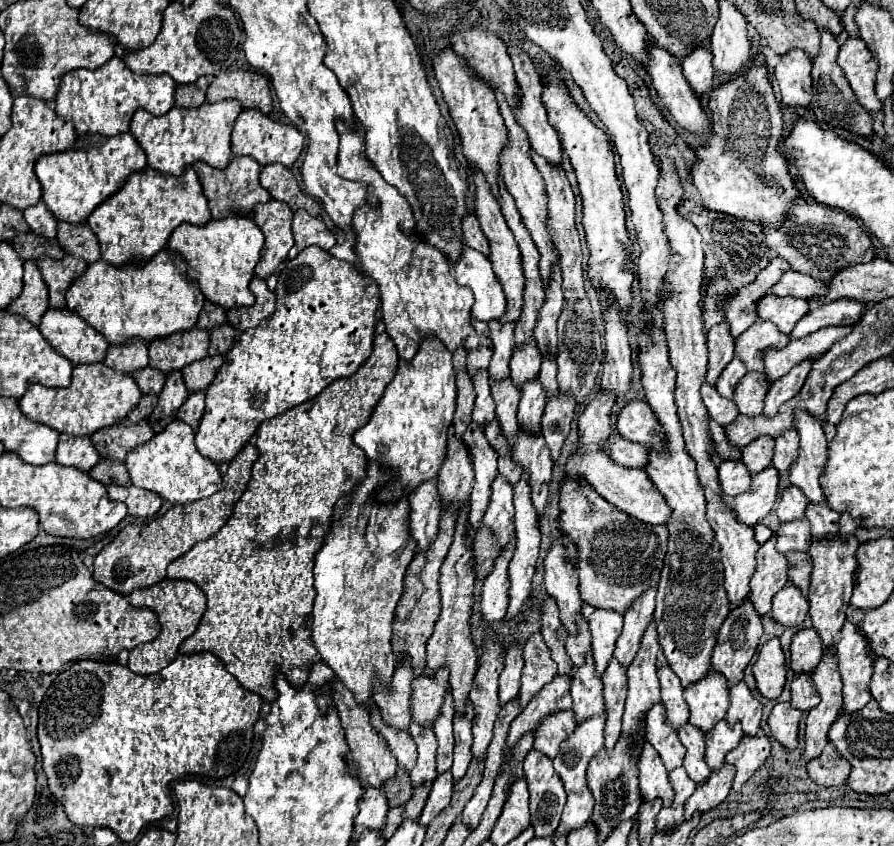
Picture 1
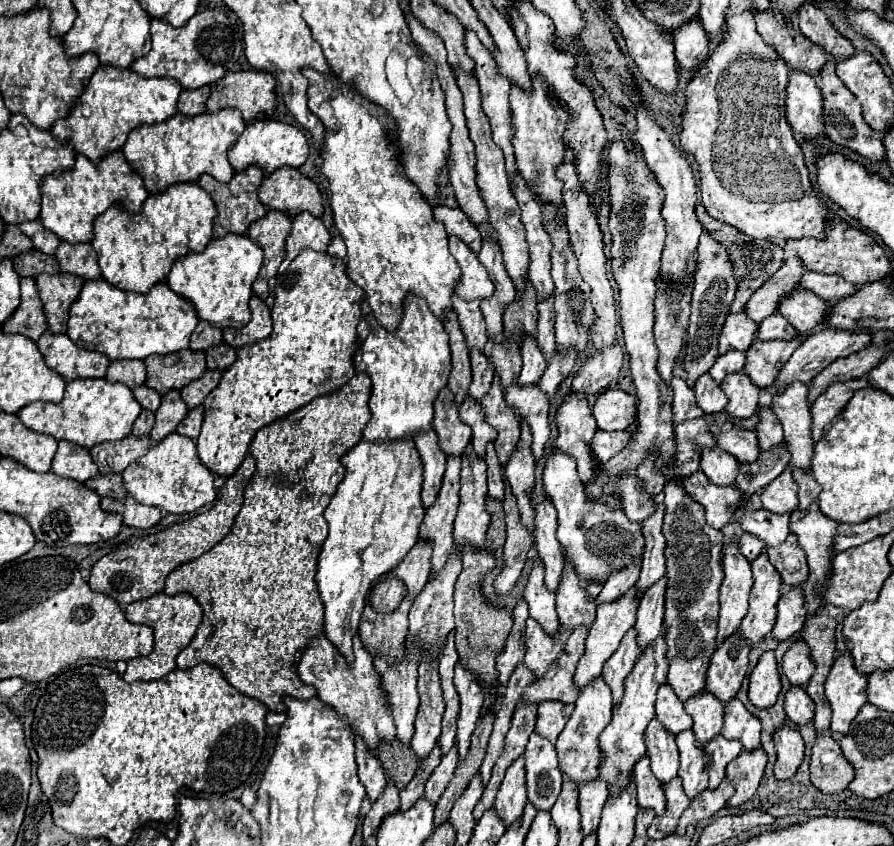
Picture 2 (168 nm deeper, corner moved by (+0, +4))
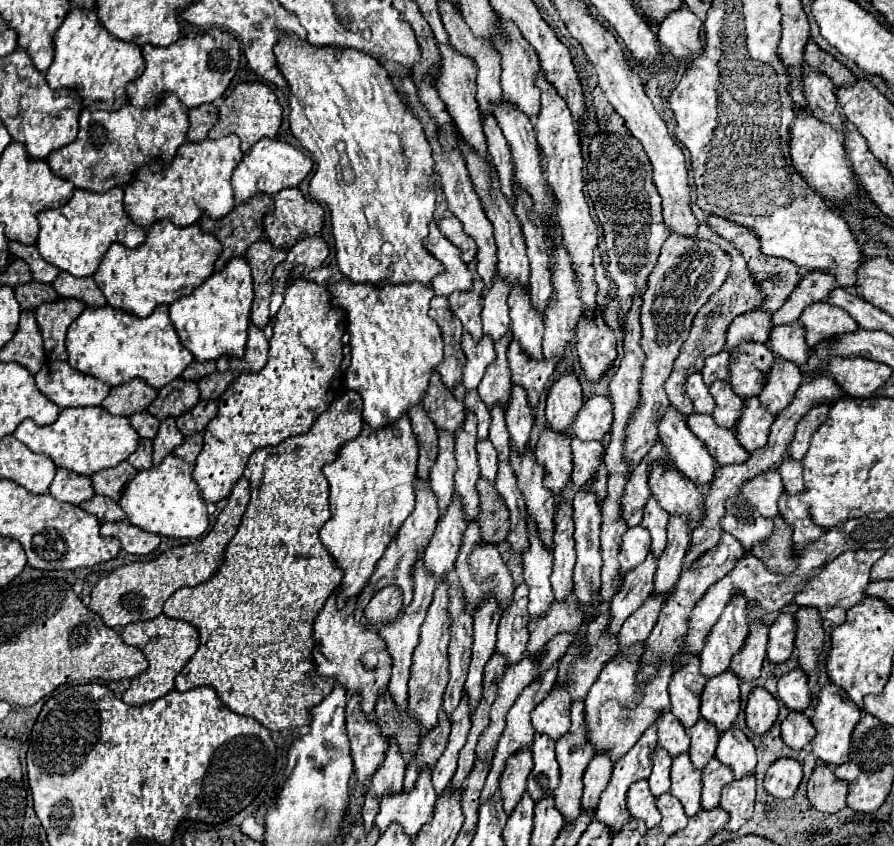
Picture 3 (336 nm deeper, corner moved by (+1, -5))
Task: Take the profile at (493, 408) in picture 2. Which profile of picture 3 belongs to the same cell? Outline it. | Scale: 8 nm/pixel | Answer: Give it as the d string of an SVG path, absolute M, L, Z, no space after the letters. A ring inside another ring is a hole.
M511 331L507 337L501 337L501 341L495 343L497 359L489 365L483 381L477 387L477 393L489 411L497 405L507 409L507 403L509 403L509 391L511 391L511 373L507 367L507 345L509 345L509 341L511 341Z

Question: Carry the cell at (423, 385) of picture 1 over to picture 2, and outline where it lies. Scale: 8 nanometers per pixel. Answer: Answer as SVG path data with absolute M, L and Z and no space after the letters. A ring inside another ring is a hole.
M406 294L404 298L404 312L402 320L396 328L396 332L384 330L376 318L368 320L370 324L370 336L360 344L360 348L354 354L354 366L360 372L366 372L372 380L372 396L370 396L370 412L372 418L364 430L364 440L398 440L398 438L412 438L418 430L432 428L434 418L434 396L438 396L440 388L446 386L448 374L450 374L450 348L448 348L448 336L442 326L442 322L430 312L428 302L424 298L418 298L414 294ZM364 354L376 354L376 360L366 364Z

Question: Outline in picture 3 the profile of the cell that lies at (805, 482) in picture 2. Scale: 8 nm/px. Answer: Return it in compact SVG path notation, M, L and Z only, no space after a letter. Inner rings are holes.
M793 459L783 461L779 467L779 473L783 477L783 485L789 491L789 495L801 495L805 491L803 469L801 469L799 461L793 461Z

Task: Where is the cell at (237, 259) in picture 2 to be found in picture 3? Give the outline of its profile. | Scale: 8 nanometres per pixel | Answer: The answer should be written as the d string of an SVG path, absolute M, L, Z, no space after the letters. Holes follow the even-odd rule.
M233 257L221 271L209 275L201 287L169 305L171 323L181 343L195 355L197 361L219 359L221 355L241 357L247 343L247 325L253 303L251 267L245 257Z

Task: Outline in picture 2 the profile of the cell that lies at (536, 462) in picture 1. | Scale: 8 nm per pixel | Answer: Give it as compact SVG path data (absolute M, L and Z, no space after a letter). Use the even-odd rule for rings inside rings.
M514 382L506 390L506 402L514 406L518 412L518 418L524 418L530 424L532 430L532 452L536 460L544 452L544 444L550 436L550 426L548 426L548 396L538 388L538 386L520 386Z

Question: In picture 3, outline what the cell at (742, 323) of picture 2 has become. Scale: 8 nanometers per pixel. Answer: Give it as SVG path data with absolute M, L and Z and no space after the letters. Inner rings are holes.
M751 311L741 317L735 317L733 323L729 325L725 347L727 347L727 351L731 351L745 341L765 343L769 339L771 327L773 327L771 313L765 313L765 311Z

